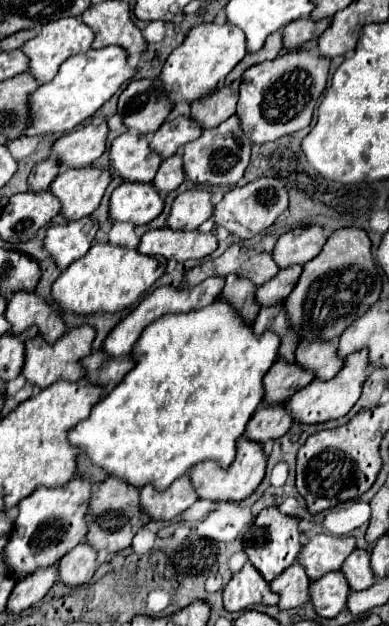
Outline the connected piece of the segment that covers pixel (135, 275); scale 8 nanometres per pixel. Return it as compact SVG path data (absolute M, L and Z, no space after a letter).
M94 243L90 251L68 265L66 271L52 285L52 301L74 315L90 315L90 313L120 313L132 303L136 303L164 273L164 261L156 257L140 255L136 249L122 249L110 243Z

